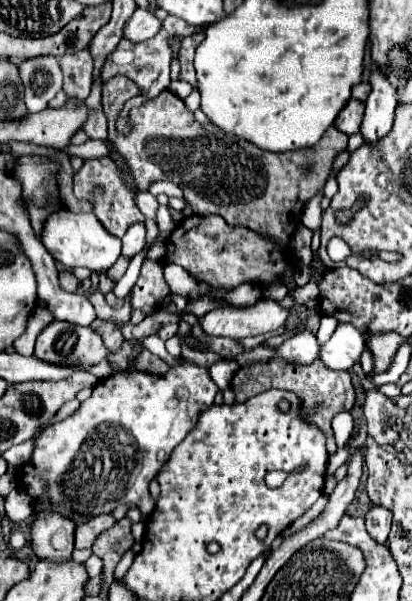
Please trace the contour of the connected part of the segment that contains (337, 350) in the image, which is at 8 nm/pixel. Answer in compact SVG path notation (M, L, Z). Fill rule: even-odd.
M338 323L334 335L320 349L320 359L330 369L348 369L352 371L356 363L360 363L360 355L364 351L364 337L352 323Z

